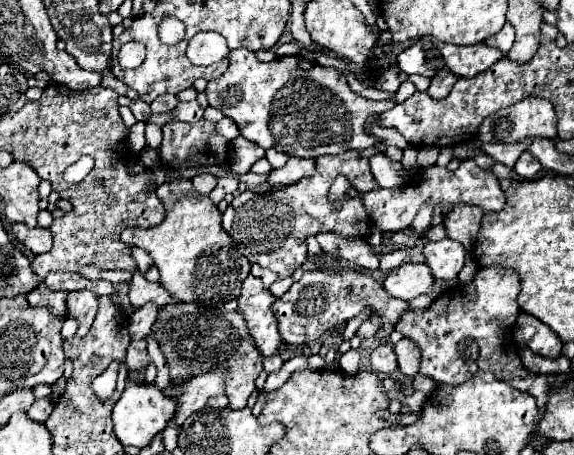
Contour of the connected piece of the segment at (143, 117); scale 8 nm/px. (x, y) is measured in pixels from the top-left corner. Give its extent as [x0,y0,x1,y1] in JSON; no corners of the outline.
[120,99,152,121]

